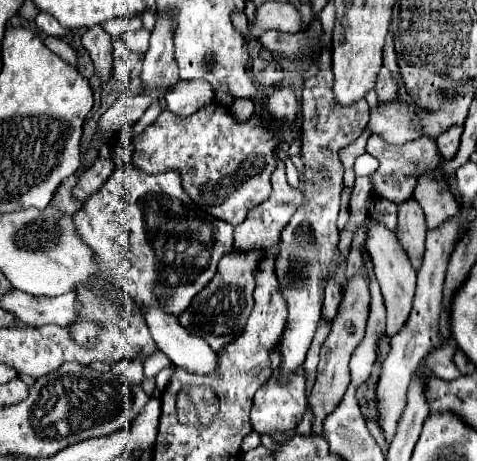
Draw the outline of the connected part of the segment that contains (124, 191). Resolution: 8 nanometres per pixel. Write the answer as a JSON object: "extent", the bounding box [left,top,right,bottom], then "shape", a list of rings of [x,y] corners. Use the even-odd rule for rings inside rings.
{"extent":[75,123,233,317],"shape":[[[127,123],[117,133],[115,145],[111,149],[115,171],[111,173],[107,183],[87,199],[83,209],[75,213],[75,225],[81,239],[95,251],[103,271],[107,263],[111,275],[125,273],[125,283],[131,291],[135,291],[137,301],[145,305],[163,305],[165,311],[177,317],[183,309],[189,307],[191,299],[213,279],[219,259],[231,251],[233,225],[203,213],[181,187],[179,171],[149,175],[133,165],[131,151],[133,151],[133,123]]]}

